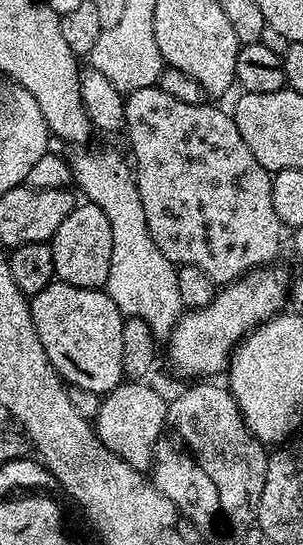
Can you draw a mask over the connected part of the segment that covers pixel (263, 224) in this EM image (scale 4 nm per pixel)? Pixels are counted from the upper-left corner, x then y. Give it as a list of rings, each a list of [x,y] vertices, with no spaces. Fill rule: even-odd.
[[[157,85],[136,89],[125,96],[124,105],[124,136],[130,142],[129,154],[132,156],[135,179],[138,180],[138,192],[140,202],[144,204],[144,221],[148,221],[148,233],[152,233],[152,241],[156,241],[156,249],[168,257],[176,265],[196,265],[196,269],[204,269],[208,277],[216,285],[234,283],[238,279],[243,279],[249,271],[254,271],[258,267],[269,267],[275,262],[274,259],[282,251],[282,234],[284,228],[280,217],[276,217],[276,208],[272,206],[272,175],[252,157],[252,149],[248,149],[244,137],[240,137],[240,129],[236,129],[236,121],[229,110],[221,111],[218,107],[209,107],[209,102],[203,101],[196,105],[187,105],[185,101],[176,101],[176,97],[171,97],[169,93],[164,93]]]

